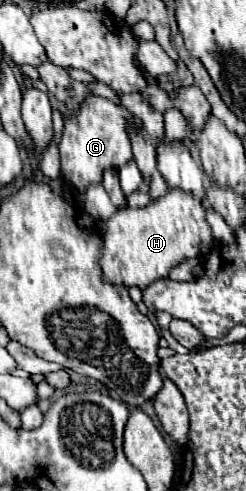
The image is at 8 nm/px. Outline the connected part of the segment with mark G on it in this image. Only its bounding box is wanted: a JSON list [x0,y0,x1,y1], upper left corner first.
[59,96,141,192]

